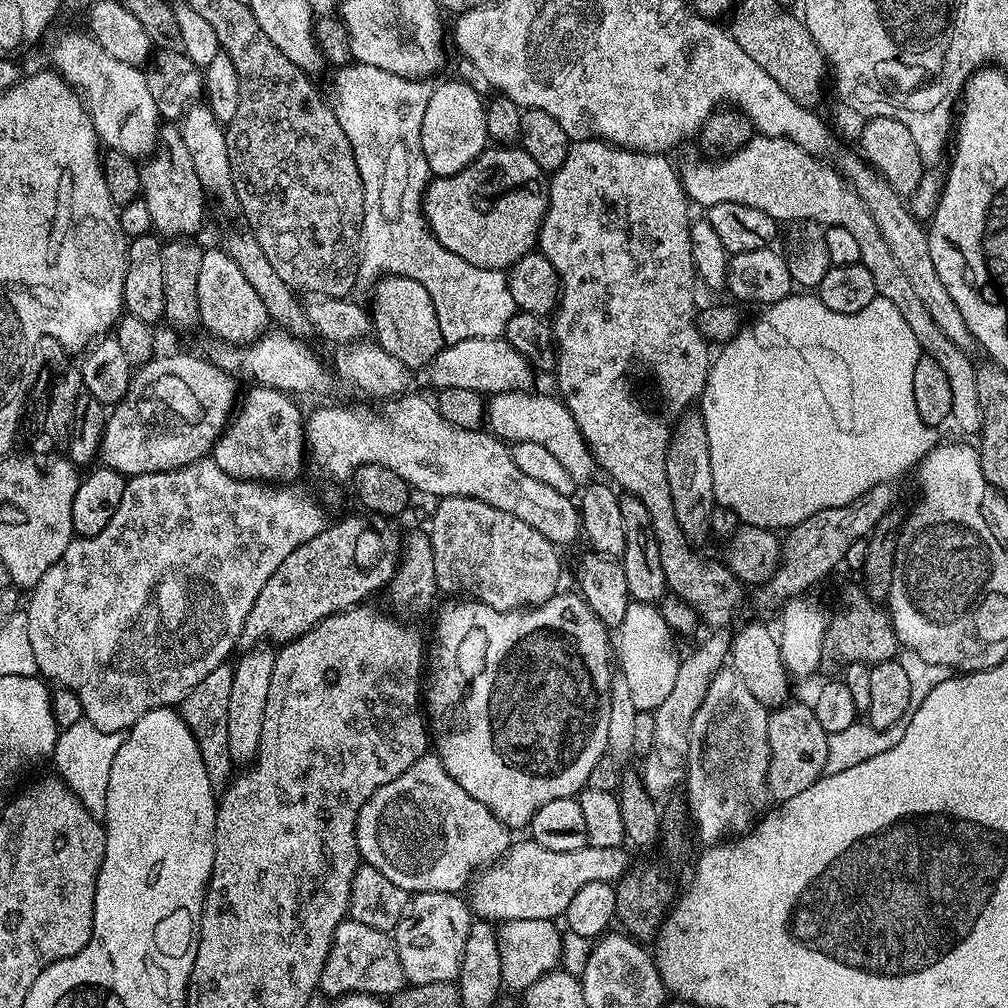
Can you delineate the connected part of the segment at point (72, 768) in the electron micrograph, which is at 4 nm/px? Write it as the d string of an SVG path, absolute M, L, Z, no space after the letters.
M80 719L77 724L63 729L56 738L54 761L59 779L86 806L90 815L102 818L106 814L106 786L110 778L110 766L114 766L114 754L122 746L124 736L119 732L103 732L98 726Z

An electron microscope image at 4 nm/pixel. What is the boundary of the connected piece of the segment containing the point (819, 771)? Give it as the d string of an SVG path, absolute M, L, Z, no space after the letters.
M807 703L791 704L777 707L768 717L768 795L776 802L802 794L802 790L825 775L828 733L822 730Z

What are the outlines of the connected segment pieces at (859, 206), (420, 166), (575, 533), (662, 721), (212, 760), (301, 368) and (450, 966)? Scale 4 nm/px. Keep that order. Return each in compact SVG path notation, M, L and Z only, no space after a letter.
M753 135L746 146L730 156L716 158L711 164L708 160L688 160L679 165L680 182L684 186L684 195L693 205L701 204L707 210L718 202L738 202L742 206L754 206L777 222L811 222L821 226L842 226L842 230L850 230L850 235L862 249L860 263L870 270L874 277L876 295L894 302L898 306L898 314L906 318L906 326L910 326L910 334L916 336L919 351L925 356L934 358L938 366L946 370L946 378L950 382L950 390L954 401L955 419L960 419L964 428L979 429L982 424L980 411L980 392L976 388L977 369L956 368L966 356L965 349L957 347L938 328L929 311L922 306L921 299L910 286L909 279L902 274L897 259L890 254L890 246L875 225L874 218L860 196L837 169L823 164L819 155L802 150L794 142L781 136Z
M366 138L364 153L360 159L365 168L360 174L367 174L372 184L364 184L364 218L360 225L362 251L358 256L358 276L361 281L375 282L386 276L405 276L422 286L432 299L438 314L440 335L445 345L457 344L470 338L482 339L484 336L503 337L504 328L518 309L508 289L508 277L503 271L479 268L466 262L458 254L446 250L436 241L424 222L422 205L424 191L430 183L428 163L422 150L416 152L383 152L380 142Z
M402 394L390 401L384 408L376 410L376 420L384 420L388 428L400 428L400 436L392 432L392 440L400 440L400 444L388 444L387 469L394 470L396 474L409 484L413 491L420 491L435 498L445 496L474 497L475 500L486 502L495 509L513 514L516 518L522 518L526 526L534 526L538 534L546 537L550 543L557 546L572 544L582 536L580 522L580 509L577 501L572 496L558 494L552 486L546 486L543 482L535 481L527 477L512 457L511 449L499 437L495 437L489 431L483 429L469 429L455 427L446 422L435 403L428 397L418 394Z
M718 630L711 634L700 648L679 661L672 692L652 712L650 731L653 747L643 757L640 766L642 785L649 797L662 796L683 781L684 762L689 750L690 722L705 697L710 680L723 667L722 662L724 660L725 663L730 652L728 638L723 631Z
M225 662L219 664L186 698L180 701L178 711L192 732L200 751L202 762L206 766L206 774L213 786L224 786L233 779L234 761L230 754L230 738L228 737L228 707L230 706L230 686L234 686L233 665Z
M269 330L260 336L253 344L225 344L223 342L213 343L213 348L206 354L207 359L216 367L221 368L223 372L227 372L233 378L241 378L240 376L253 376L257 385L265 388L277 388L279 392L289 394L297 394L296 392L324 392L332 384L332 376L326 369L320 365L320 360L316 357L314 349L308 345L307 339L294 336L290 332L283 330Z
M417 892L394 930L396 953L409 985L455 981L474 913L467 899L455 892Z

